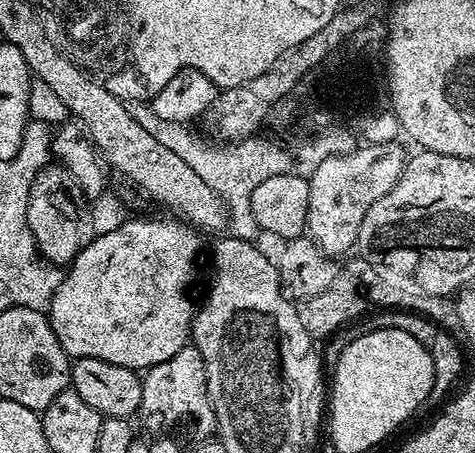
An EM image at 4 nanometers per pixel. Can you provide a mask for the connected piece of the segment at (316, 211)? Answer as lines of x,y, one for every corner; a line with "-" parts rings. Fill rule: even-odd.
395,142
367,144
355,148
347,155
327,157
311,175
307,232
310,239
328,256
339,258
342,252
356,247
359,227
365,214
369,214
369,206
385,198
385,194
397,186
405,163
405,155
397,145

